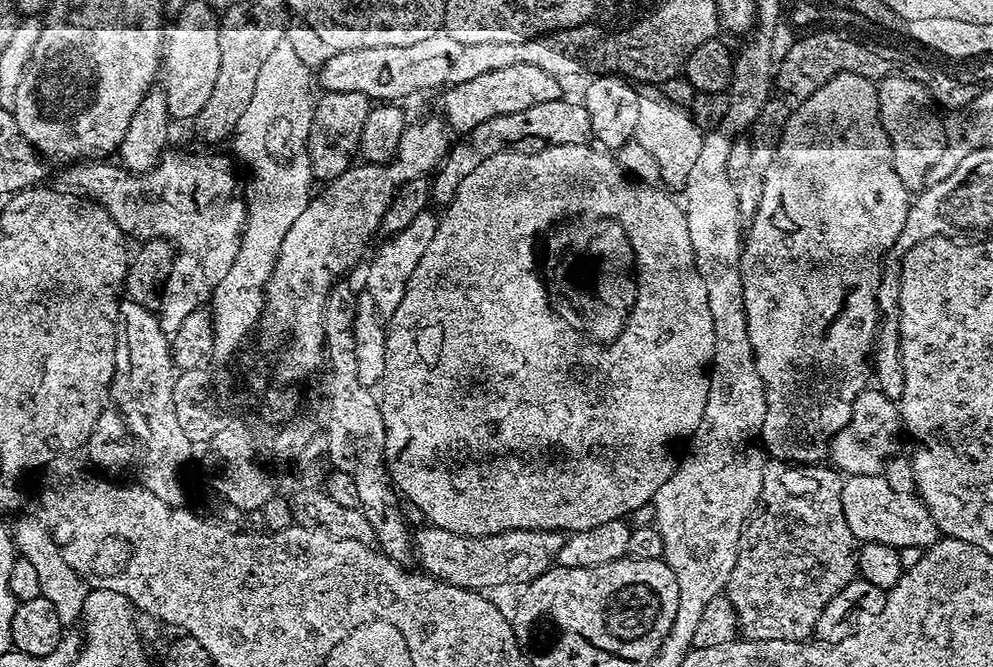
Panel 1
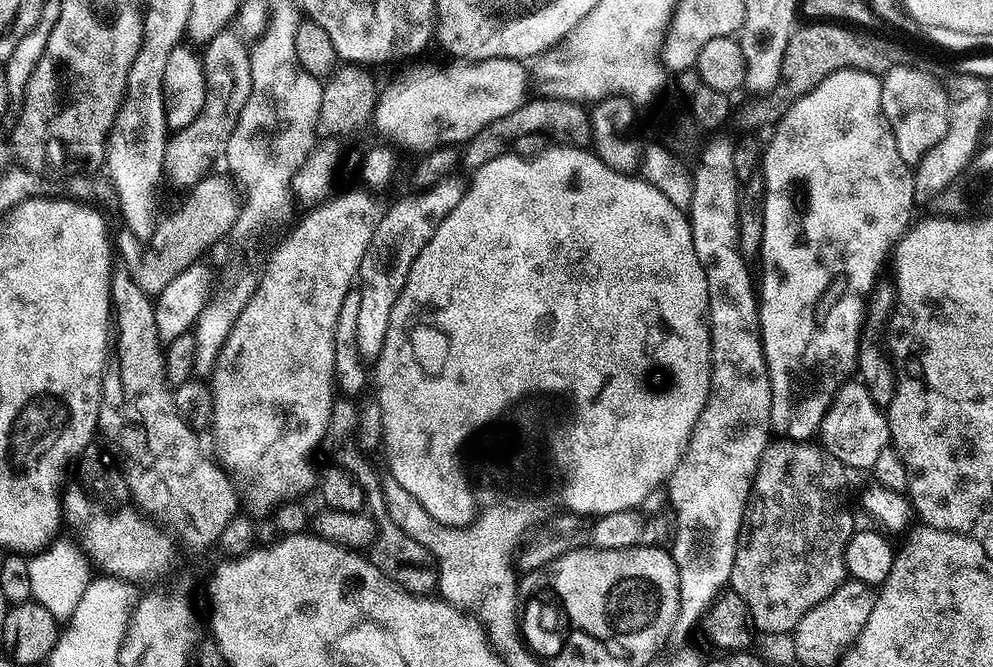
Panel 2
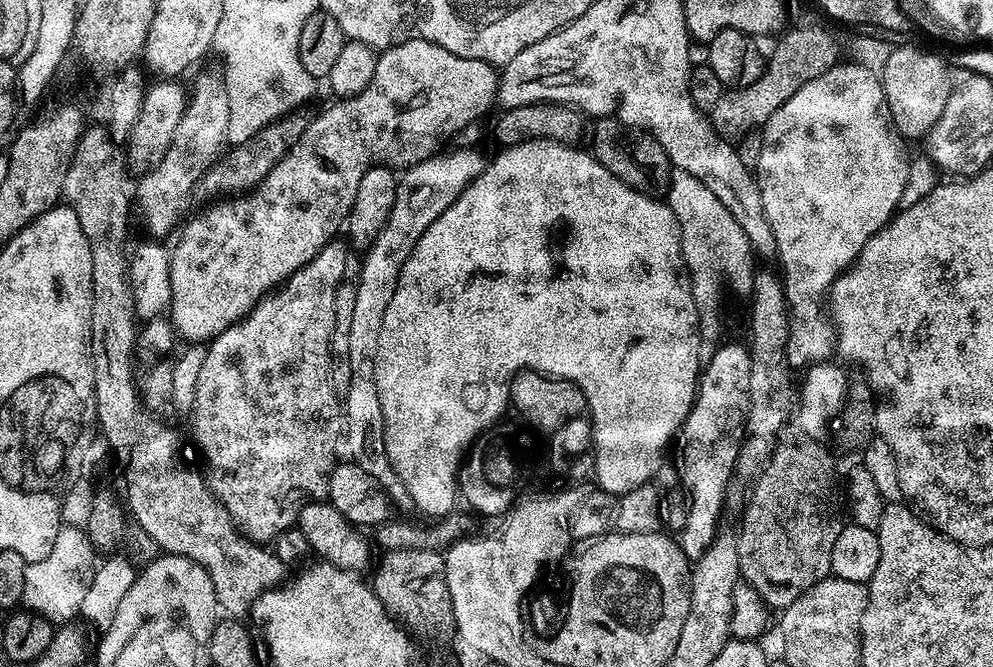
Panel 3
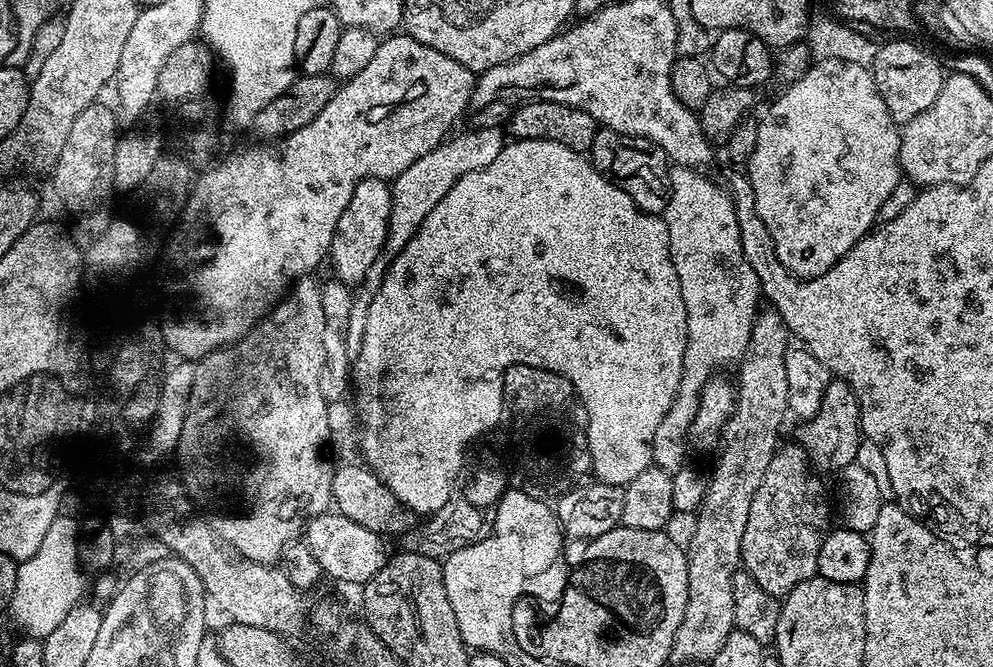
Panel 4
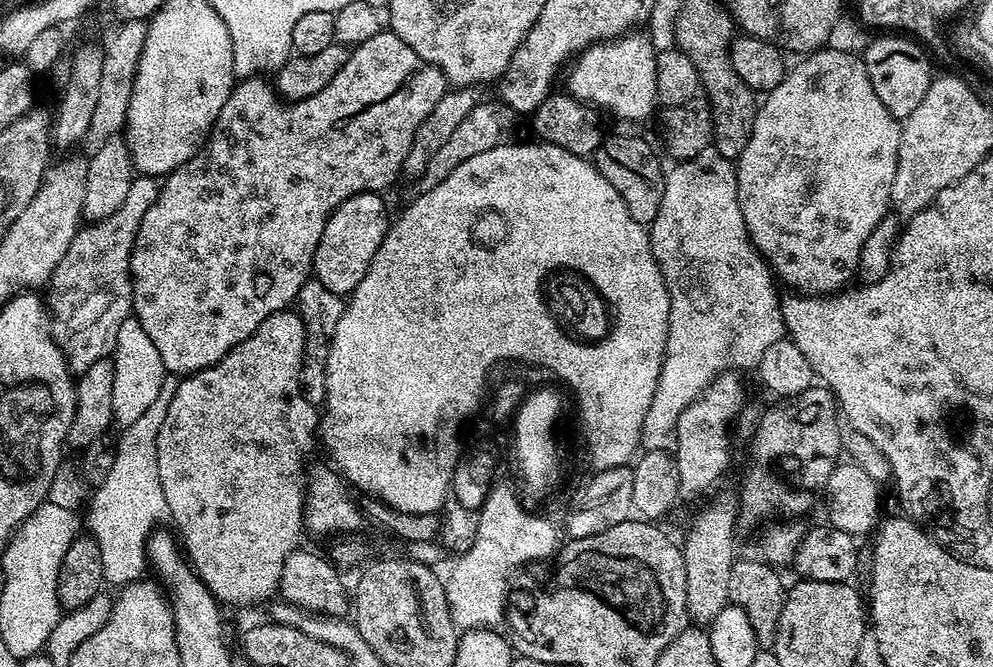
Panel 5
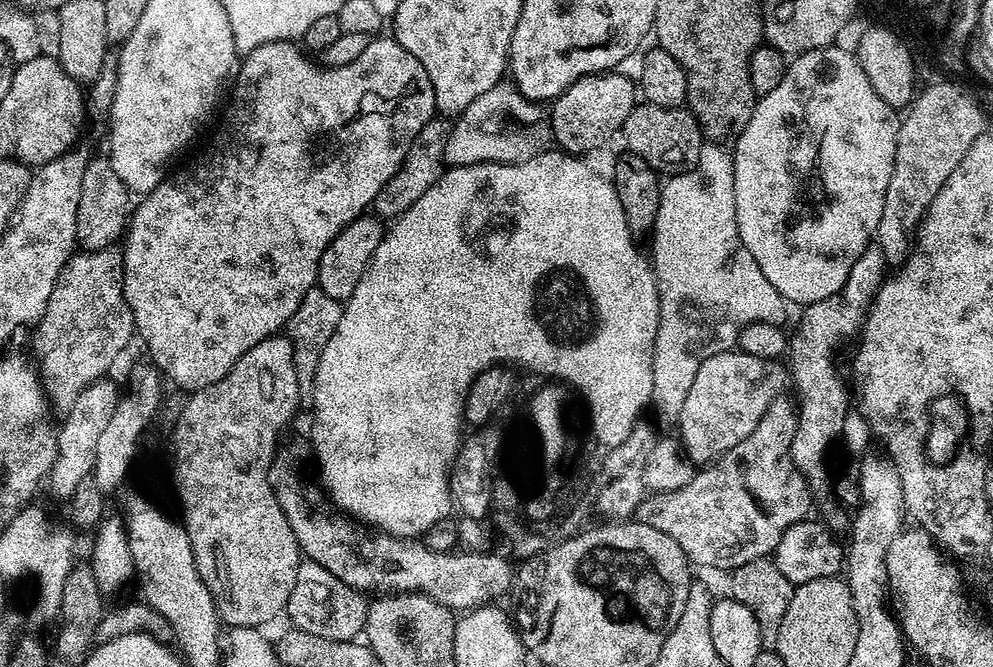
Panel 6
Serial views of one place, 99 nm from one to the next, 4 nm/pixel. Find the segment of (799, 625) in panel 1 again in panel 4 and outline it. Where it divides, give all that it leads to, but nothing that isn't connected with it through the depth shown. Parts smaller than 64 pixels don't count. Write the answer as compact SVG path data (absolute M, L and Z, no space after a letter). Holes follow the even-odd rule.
M795 442L781 443L770 458L770 466L766 466L762 486L758 486L754 502L750 502L750 518L746 518L740 551L743 571L748 572L766 594L783 598L798 582L817 575L818 554L830 531L828 496L819 478L807 452Z

